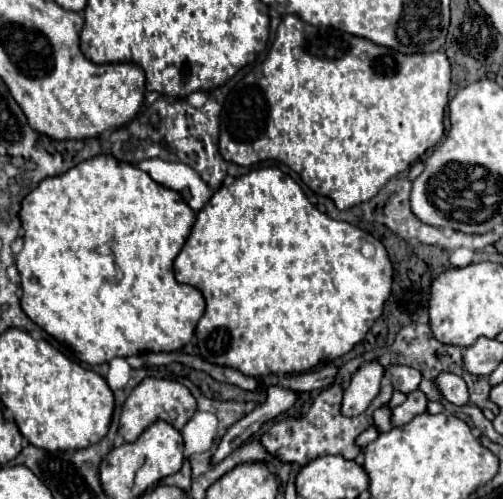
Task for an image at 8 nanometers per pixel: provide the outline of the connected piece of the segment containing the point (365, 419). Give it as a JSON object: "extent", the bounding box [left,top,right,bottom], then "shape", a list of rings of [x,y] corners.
{"extent":[256,384,394,466],"shape":[[[332,384],[326,390],[322,390],[316,400],[312,402],[308,414],[300,416],[300,418],[286,418],[286,420],[278,420],[274,422],[276,426],[270,426],[264,434],[256,436],[256,440],[266,448],[266,452],[270,452],[274,458],[278,458],[280,462],[288,462],[288,464],[298,464],[298,466],[306,466],[308,462],[312,462],[318,456],[324,454],[340,454],[346,460],[354,460],[362,448],[356,444],[356,438],[368,428],[372,426],[372,412],[384,404],[390,402],[394,388],[382,386],[378,396],[374,398],[374,402],[368,406],[368,410],[360,416],[354,418],[346,418],[340,412],[342,406],[342,396],[344,396],[344,388],[340,384]]]}

